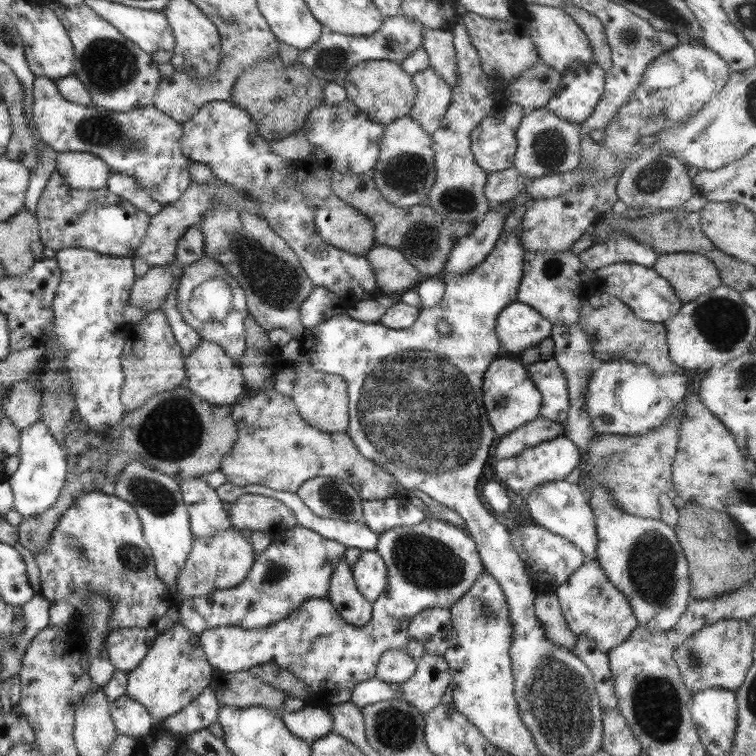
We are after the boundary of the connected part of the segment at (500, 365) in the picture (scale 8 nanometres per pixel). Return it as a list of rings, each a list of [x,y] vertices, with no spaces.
[[[498,358],[490,363],[484,373],[483,403],[488,422],[496,437],[506,436],[518,427],[532,422],[540,414],[543,398],[538,387],[530,380],[527,369],[518,362]]]

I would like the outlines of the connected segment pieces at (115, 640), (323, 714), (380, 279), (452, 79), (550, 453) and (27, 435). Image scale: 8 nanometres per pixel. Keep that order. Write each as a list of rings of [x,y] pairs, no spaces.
[[[155,627],[110,631],[105,640],[105,648],[112,666],[126,673],[134,670],[147,655],[158,633]]]
[[[306,703],[300,711],[285,711],[281,716],[286,728],[306,744],[312,744],[319,738],[332,733],[331,714],[324,706]]]
[[[376,244],[365,254],[373,268],[377,288],[381,294],[399,296],[405,291],[412,291],[417,284],[428,277],[410,264],[398,249],[385,244]]]
[[[422,27],[423,47],[429,56],[430,67],[454,88],[458,82],[458,67],[453,43],[453,32],[447,29]]]
[[[566,435],[559,436],[539,442],[536,446],[526,447],[518,456],[498,460],[495,462],[496,476],[500,478],[500,482],[508,488],[510,493],[526,499],[541,484],[553,480],[571,479],[577,472],[581,455],[581,450],[575,442],[572,442]]]
[[[38,420],[32,426],[19,432],[20,446],[16,455],[20,457],[19,467],[7,481],[14,493],[14,506],[22,516],[33,517],[52,508],[66,480],[68,461],[65,449],[51,435],[49,428]]]

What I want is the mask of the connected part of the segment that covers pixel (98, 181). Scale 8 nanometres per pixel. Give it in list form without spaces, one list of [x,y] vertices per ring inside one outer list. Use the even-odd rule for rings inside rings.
[[[58,153],[57,172],[76,190],[98,190],[107,186],[111,168],[95,154]]]

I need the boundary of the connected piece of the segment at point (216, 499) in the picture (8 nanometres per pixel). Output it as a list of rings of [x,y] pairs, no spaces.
[[[190,477],[183,480],[180,486],[195,538],[218,536],[233,528],[227,505],[204,478]]]

